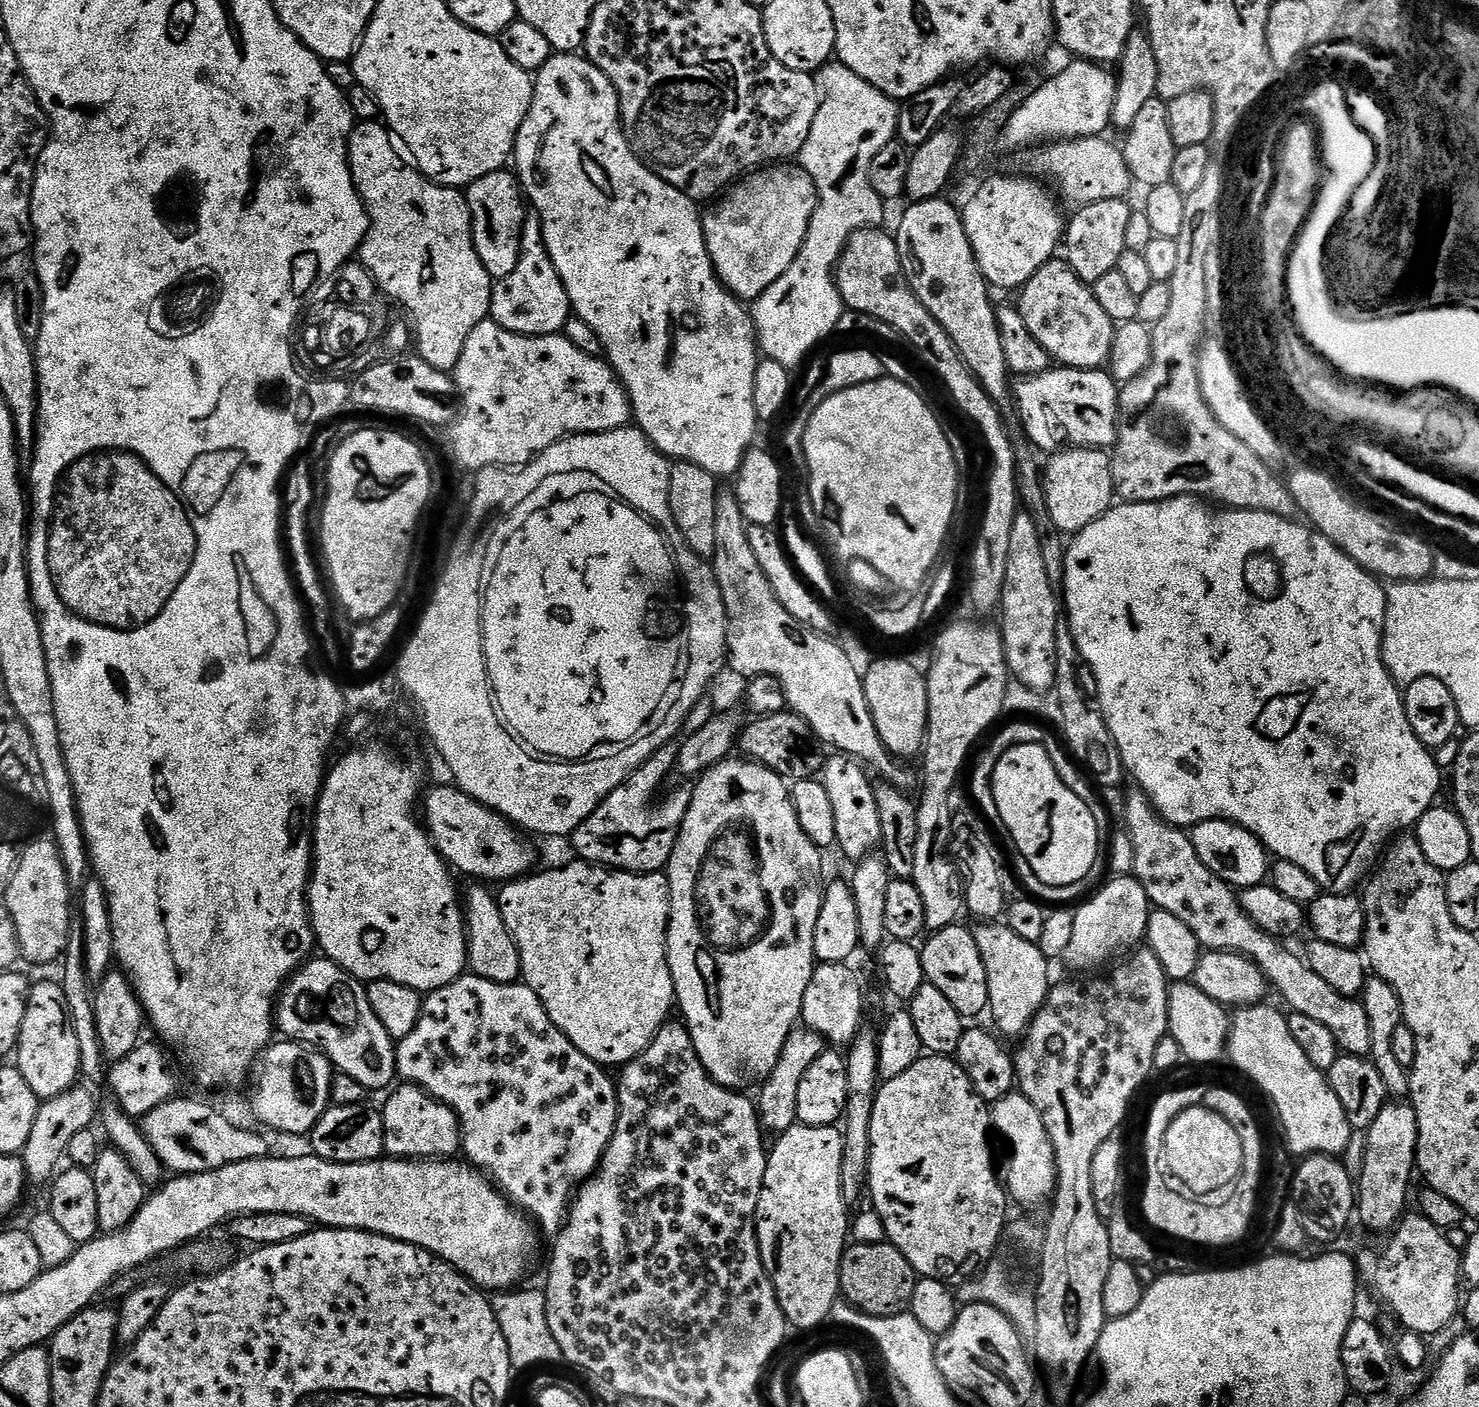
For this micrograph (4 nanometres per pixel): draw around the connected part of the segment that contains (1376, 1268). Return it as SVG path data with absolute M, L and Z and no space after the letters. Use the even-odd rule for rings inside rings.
M1419 1214L1405 1215L1401 1219L1400 1223L1396 1225L1394 1231L1387 1237L1388 1245L1380 1252L1380 1257L1377 1258L1372 1252L1364 1252L1361 1256L1358 1256L1358 1276L1361 1281L1364 1280L1369 1284L1370 1287L1376 1291L1376 1296L1393 1312L1394 1315L1400 1319L1400 1328L1415 1332L1417 1336L1421 1338L1431 1338L1435 1332L1442 1330L1442 1326L1446 1326L1446 1322L1450 1322L1450 1318L1454 1318L1458 1315L1462 1308L1462 1277L1460 1275L1460 1257L1461 1253L1456 1247L1454 1247L1448 1240L1447 1235L1438 1226L1434 1226L1434 1222L1430 1222L1425 1216Z

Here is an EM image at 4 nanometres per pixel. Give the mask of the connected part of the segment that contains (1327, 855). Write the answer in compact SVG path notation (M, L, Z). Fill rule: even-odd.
M1175 496L1169 500L1146 502L1145 504L1117 503L1109 508L1106 514L1102 514L1102 518L1090 522L1090 526L1086 526L1086 530L1075 533L1067 541L1064 549L1062 608L1066 613L1068 629L1070 634L1074 634L1074 642L1082 654L1084 663L1089 664L1092 668L1092 673L1096 679L1096 698L1100 701L1100 709L1104 715L1106 726L1118 746L1118 754L1122 754L1124 771L1130 780L1136 783L1133 785L1148 795L1148 800L1156 809L1157 814L1167 824L1181 830L1191 829L1207 820L1230 820L1233 824L1241 824L1247 832L1260 839L1261 844L1273 857L1289 860L1302 866L1302 870L1306 870L1306 874L1310 874L1310 878L1314 878L1314 882L1318 882L1318 886L1324 892L1346 892L1355 889L1355 884L1360 879L1363 881L1369 869L1377 863L1378 857L1389 839L1388 832L1400 834L1411 829L1422 818L1422 814L1426 814L1426 810L1434 807L1437 803L1436 795L1440 792L1440 768L1436 765L1435 758L1432 757L1435 755L1420 741L1418 734L1414 734L1414 730L1410 730L1410 722L1406 718L1406 710L1404 709L1401 685L1392 679L1391 674L1388 673L1388 667L1384 665L1384 623L1386 622L1386 606L1388 605L1388 593L1385 585L1377 577L1369 574L1365 568L1358 566L1358 562L1350 559L1345 552L1338 550L1338 546L1334 546L1334 542L1327 540L1321 532L1316 531L1307 523L1295 524L1294 521L1295 519L1279 516L1273 512L1251 512L1241 508L1217 510L1198 496Z

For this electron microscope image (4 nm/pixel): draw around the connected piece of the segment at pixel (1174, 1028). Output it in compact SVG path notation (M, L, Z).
M1176 982L1168 989L1168 1035L1178 1042L1181 1057L1192 1064L1224 1060L1228 1047L1230 1012L1210 994L1202 994L1195 982Z

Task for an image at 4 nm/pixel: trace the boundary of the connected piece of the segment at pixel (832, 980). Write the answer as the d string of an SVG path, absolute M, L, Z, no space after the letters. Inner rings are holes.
M817 963L812 970L810 986L806 986L806 994L802 998L802 1024L812 1028L818 1035L832 1046L851 1044L856 1033L862 1027L860 1019L864 1016L864 992L860 989L860 980L856 972L847 963Z

